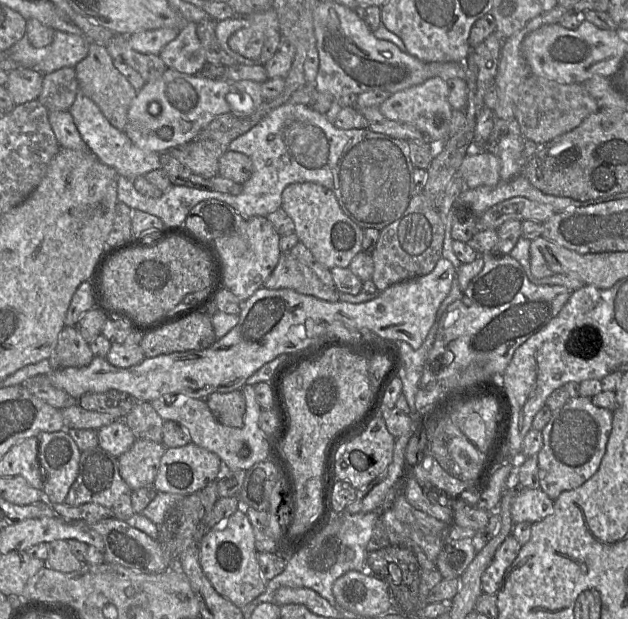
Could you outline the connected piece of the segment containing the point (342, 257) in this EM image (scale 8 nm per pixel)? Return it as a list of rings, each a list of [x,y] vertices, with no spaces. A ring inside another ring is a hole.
[[[315,182],[293,183],[288,185],[282,192],[281,209],[293,220],[295,233],[299,241],[301,241],[311,251],[315,259],[326,268],[347,268],[355,255],[363,250],[363,229],[343,212],[334,193],[325,186]]]

